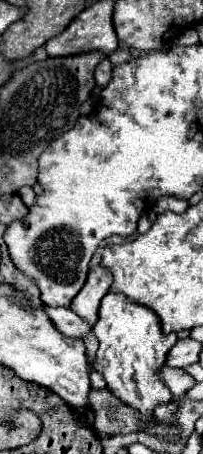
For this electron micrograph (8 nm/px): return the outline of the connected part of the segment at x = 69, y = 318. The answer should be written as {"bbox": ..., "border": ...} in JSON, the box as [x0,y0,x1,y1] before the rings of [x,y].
{"bbox":[46,307,92,339],"border":[[[48,307],[46,311],[48,311],[48,317],[54,321],[54,325],[58,327],[58,331],[68,335],[68,337],[82,339],[84,335],[88,335],[92,331],[92,327],[80,315],[76,315],[72,309],[64,309],[64,307],[52,309],[52,307]]]}

